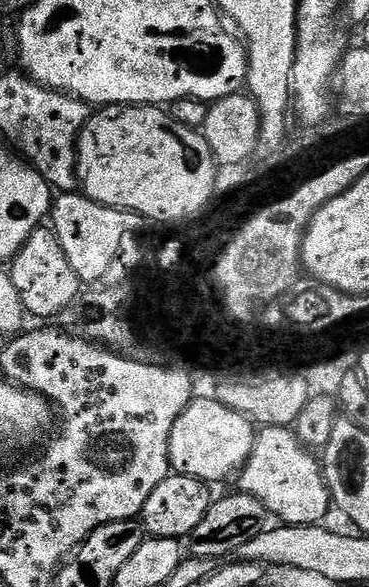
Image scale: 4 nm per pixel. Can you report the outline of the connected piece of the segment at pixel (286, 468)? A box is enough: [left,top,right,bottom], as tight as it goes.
[238,427,333,527]

